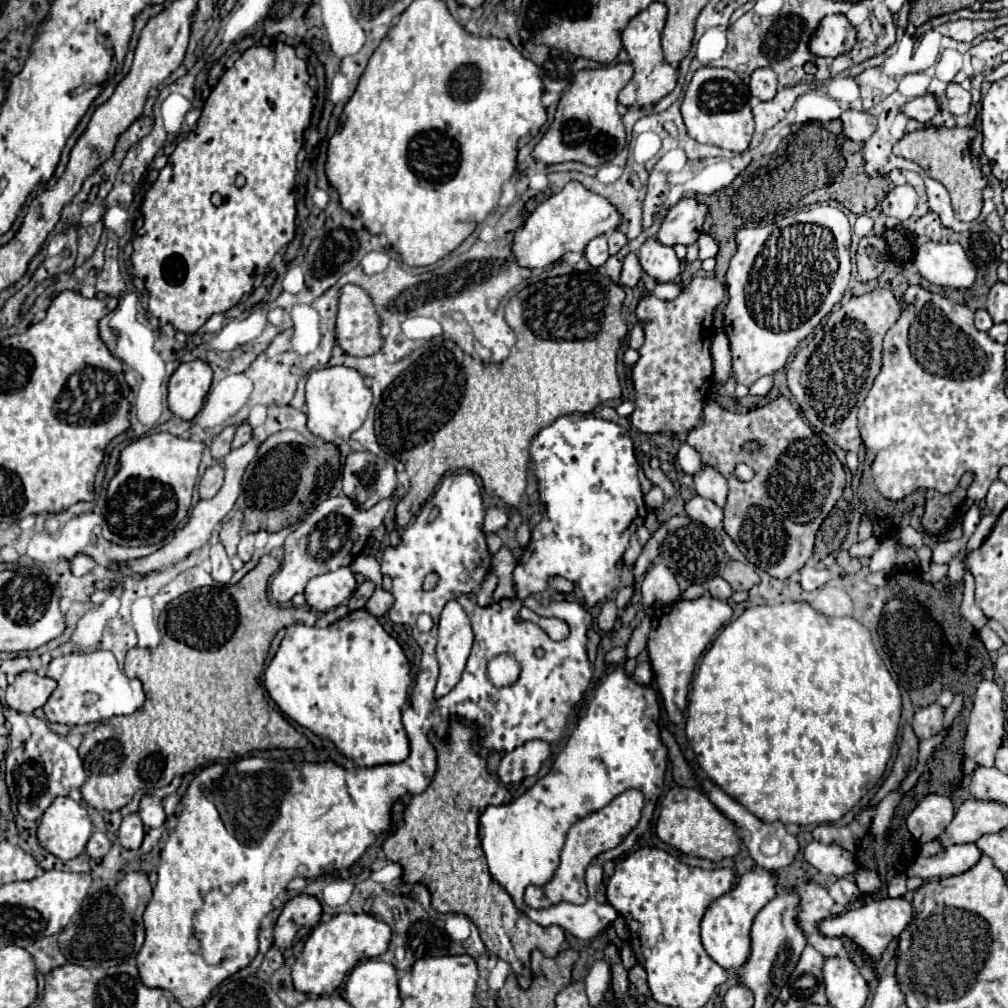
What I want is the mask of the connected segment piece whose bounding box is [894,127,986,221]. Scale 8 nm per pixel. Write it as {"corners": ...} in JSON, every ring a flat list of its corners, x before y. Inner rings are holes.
{"corners":[[928,127,928,129,906,133,894,145,894,155,918,163,932,179,940,181,948,189,952,197,954,215,960,221,978,219,982,211,982,189,986,187,986,177,982,175,978,163,972,159,972,153,970,153,974,137,976,137,976,129,972,127,952,127,952,129]]}

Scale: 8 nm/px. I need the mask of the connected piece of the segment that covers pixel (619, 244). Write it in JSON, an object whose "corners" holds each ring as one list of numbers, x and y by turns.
{"corners":[[610,231,608,233,608,247,610,247,610,255,616,255,624,245,628,243,626,235,622,231]]}

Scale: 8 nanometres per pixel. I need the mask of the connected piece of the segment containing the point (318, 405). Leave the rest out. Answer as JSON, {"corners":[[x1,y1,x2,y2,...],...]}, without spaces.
{"corners":[[328,367,318,369,308,375,306,381,306,417,312,435,334,441,334,437,350,439,350,435,364,423,368,407,372,403,372,393,364,383,364,377,348,367]]}

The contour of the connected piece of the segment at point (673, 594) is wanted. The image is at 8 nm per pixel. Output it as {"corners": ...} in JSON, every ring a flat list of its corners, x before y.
{"corners":[[652,565,644,575,640,593,642,593,642,603,650,607,654,601,674,603,674,599,680,595,680,589,666,565]]}

